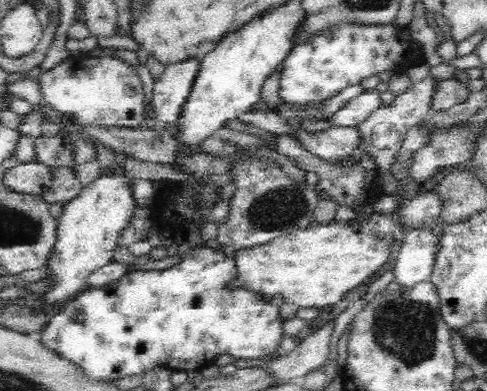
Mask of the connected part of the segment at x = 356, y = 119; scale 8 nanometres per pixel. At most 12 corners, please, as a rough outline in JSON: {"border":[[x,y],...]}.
{"border":[[376,90],[347,101],[330,121],[357,127],[381,106]]}

